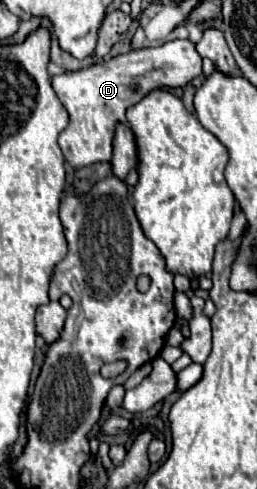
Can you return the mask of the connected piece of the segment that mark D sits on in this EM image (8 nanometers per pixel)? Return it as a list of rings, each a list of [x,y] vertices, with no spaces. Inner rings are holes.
[[[172,40],[172,42],[164,42],[162,46],[156,48],[140,48],[140,50],[130,50],[126,54],[120,54],[116,58],[110,58],[106,62],[100,64],[92,64],[86,70],[76,70],[76,72],[64,72],[52,78],[52,88],[56,92],[56,96],[60,98],[60,102],[64,104],[64,108],[70,114],[70,124],[66,126],[66,130],[62,132],[62,142],[60,148],[64,152],[66,162],[72,168],[82,168],[82,166],[90,166],[96,162],[108,162],[112,158],[112,138],[114,138],[114,128],[118,122],[126,122],[124,112],[132,106],[138,104],[148,92],[156,90],[156,88],[182,88],[188,82],[192,82],[196,76],[202,74],[202,58],[196,52],[196,44],[190,40]]]

